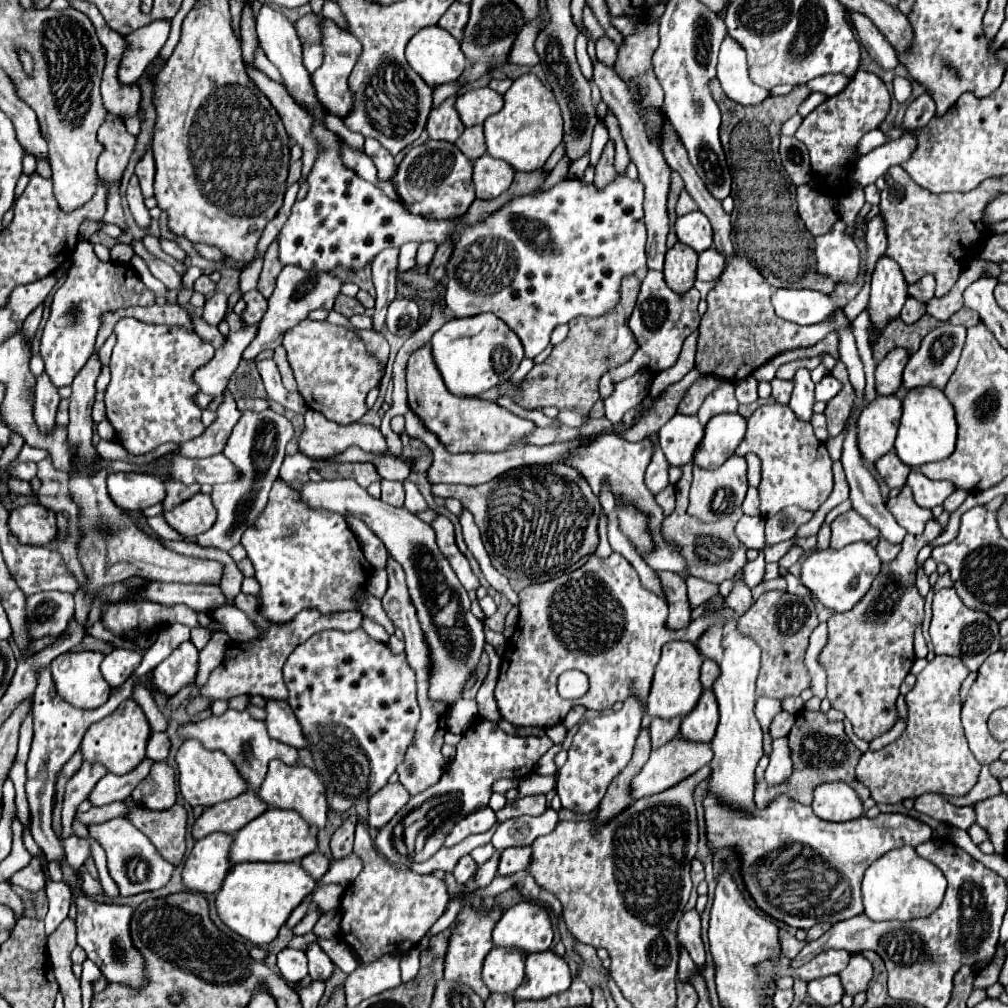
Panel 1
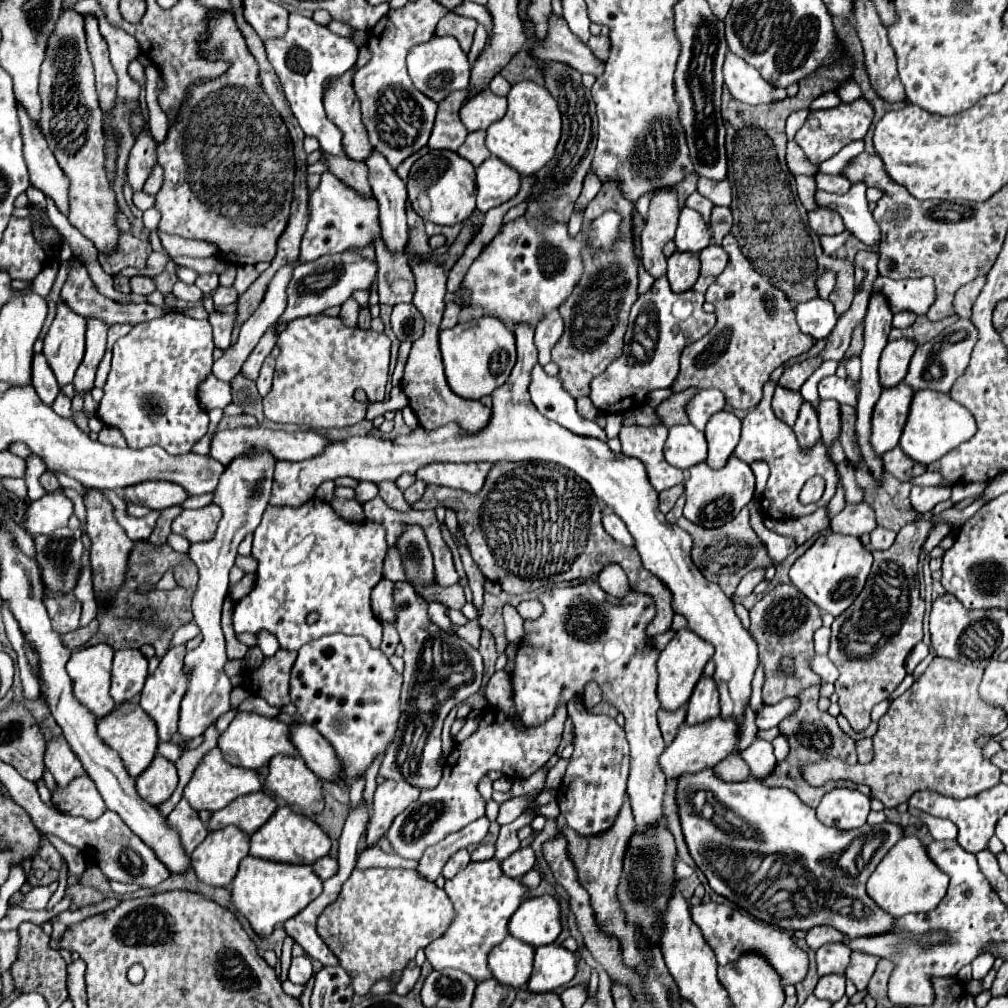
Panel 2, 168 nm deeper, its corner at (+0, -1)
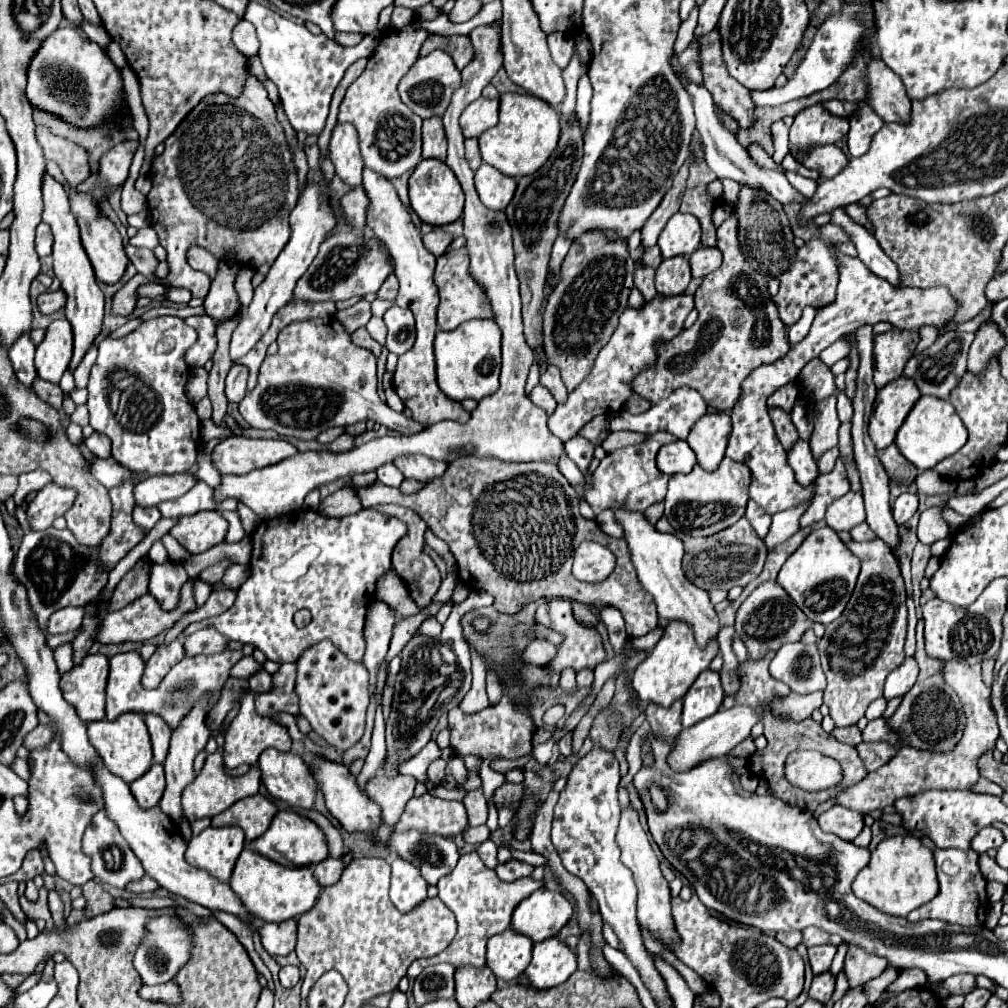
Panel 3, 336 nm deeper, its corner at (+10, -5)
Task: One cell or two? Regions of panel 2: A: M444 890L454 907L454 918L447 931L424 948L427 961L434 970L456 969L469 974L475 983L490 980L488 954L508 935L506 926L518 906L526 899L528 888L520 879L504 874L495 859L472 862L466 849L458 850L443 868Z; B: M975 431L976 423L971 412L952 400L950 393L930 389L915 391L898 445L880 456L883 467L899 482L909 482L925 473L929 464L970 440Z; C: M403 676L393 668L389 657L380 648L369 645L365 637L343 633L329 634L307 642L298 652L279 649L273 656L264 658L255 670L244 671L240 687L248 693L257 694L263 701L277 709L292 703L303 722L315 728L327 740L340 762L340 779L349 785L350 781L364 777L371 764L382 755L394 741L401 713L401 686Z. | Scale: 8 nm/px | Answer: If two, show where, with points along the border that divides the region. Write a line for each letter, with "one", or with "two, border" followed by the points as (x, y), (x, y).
A: two, border (471, 860), (461, 871), (453, 877), (446, 879)
B: two, border (898, 444), (899, 448), (909, 458), (921, 463), (925, 467)
C: two, border (297, 652), (289, 670), (288, 687), (291, 702)

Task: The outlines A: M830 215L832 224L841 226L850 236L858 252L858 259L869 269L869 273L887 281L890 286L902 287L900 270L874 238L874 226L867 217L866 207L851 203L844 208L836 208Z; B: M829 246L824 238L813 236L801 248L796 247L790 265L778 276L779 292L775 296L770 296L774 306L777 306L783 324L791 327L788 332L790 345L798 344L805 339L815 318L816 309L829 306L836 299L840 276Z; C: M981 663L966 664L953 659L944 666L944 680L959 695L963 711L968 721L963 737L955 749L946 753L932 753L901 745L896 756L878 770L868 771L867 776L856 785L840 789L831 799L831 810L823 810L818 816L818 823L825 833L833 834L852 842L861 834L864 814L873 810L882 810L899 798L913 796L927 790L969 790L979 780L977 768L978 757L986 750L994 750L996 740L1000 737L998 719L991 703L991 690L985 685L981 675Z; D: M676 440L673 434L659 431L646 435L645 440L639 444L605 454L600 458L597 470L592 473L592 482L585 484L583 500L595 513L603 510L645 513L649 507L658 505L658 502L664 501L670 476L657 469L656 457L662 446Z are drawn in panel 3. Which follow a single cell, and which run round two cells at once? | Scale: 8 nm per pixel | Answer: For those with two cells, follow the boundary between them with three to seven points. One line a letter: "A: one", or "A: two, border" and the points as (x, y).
A: two, border (844, 208), (844, 211), (855, 222), (862, 225), (873, 235)
B: two, border (815, 309), (811, 306), (806, 306), (802, 310), (800, 318), (790, 326)
C: two, border (831, 805), (843, 805), (859, 811), (863, 815)
D: one

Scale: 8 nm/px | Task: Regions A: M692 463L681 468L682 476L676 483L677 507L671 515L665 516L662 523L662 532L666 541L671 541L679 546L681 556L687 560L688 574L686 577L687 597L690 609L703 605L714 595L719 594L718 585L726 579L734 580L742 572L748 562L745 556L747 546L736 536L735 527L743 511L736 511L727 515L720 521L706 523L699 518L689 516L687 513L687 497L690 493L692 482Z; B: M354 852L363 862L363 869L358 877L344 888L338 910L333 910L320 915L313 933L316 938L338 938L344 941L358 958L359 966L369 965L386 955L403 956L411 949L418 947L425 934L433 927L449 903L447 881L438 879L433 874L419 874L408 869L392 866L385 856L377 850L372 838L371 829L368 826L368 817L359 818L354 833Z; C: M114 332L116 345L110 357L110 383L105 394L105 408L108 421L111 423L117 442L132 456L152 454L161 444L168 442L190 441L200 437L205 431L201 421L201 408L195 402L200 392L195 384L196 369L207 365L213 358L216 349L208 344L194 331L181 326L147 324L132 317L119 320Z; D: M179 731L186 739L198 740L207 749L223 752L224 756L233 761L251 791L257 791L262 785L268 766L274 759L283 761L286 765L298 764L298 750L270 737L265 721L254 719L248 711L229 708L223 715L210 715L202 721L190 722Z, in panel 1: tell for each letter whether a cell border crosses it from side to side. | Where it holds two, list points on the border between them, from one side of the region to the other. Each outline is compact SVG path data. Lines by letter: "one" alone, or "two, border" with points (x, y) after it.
A: two, border (689, 575), (707, 580), (717, 586)
B: two, border (338, 909), (339, 932), (337, 936)
C: one
D: one

